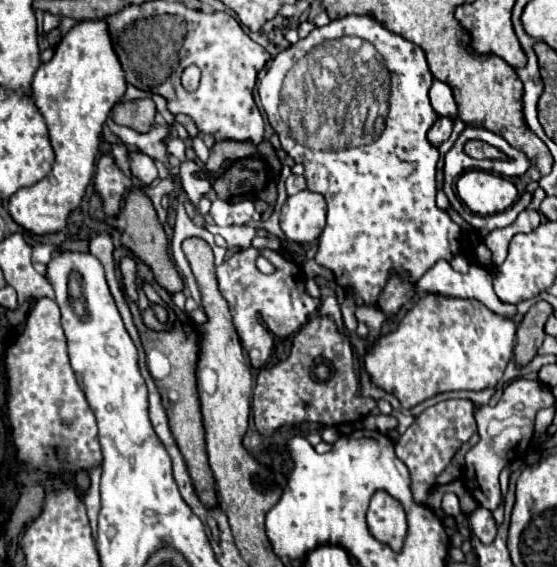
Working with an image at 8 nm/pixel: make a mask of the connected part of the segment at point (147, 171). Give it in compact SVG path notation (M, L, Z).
M130 152L130 162L132 162L132 174L144 184L152 184L158 178L154 160L150 156L146 156L144 152Z

